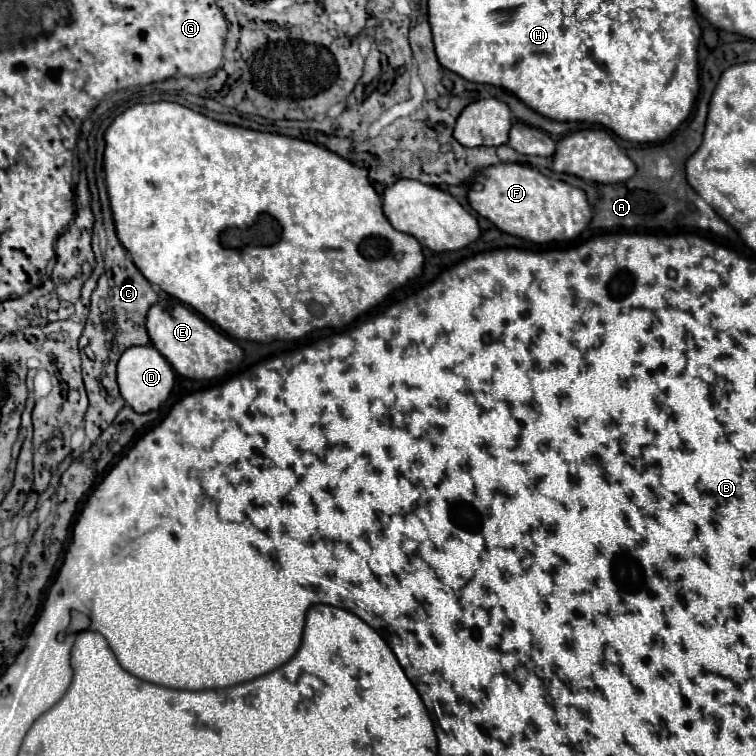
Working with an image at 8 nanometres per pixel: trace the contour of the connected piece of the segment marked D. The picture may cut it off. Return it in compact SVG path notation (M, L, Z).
M132 346L128 348L118 362L118 386L122 398L136 410L136 412L152 412L158 410L170 396L174 388L176 374L168 360L152 346Z

